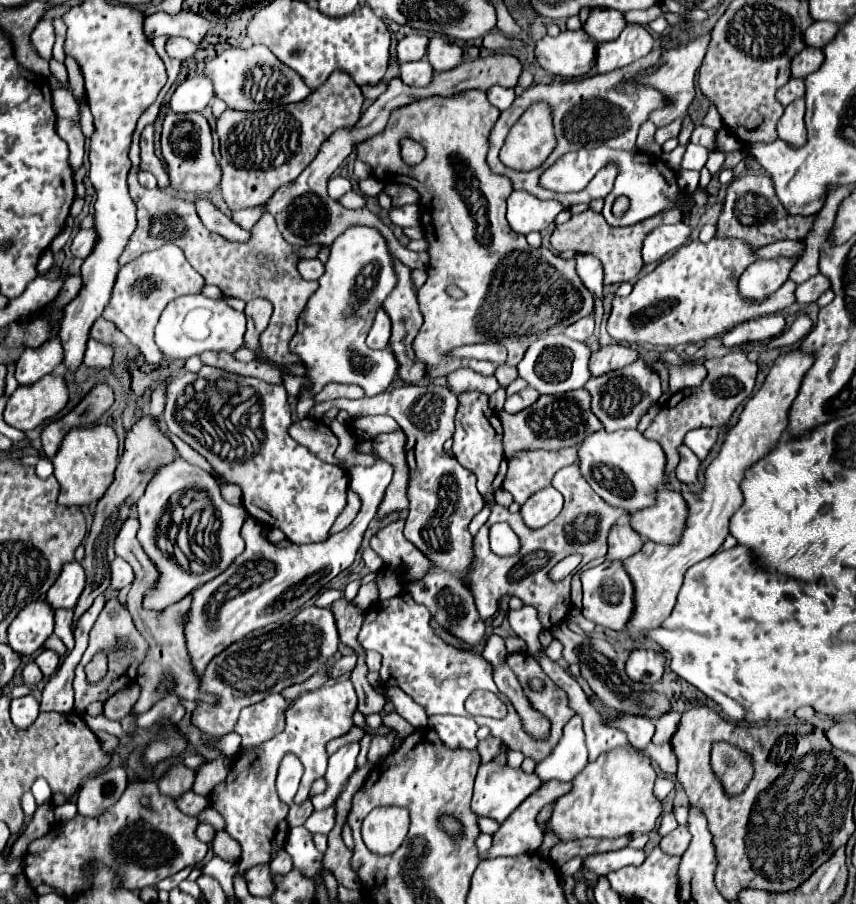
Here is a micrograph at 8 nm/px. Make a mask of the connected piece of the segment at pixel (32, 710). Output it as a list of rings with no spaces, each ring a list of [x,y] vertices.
[[[26,695],[26,697],[20,697],[20,699],[12,699],[10,715],[12,715],[12,723],[18,729],[30,727],[36,721],[38,713],[40,713],[38,711],[38,701],[32,695]]]

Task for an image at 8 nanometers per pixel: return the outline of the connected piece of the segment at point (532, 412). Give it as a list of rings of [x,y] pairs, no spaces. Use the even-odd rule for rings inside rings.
[[[582,387],[576,391],[568,391],[562,395],[542,395],[532,407],[524,409],[522,413],[510,415],[500,411],[498,413],[502,427],[504,427],[504,453],[510,455],[522,449],[562,449],[580,445],[584,437],[602,429],[600,419],[590,409],[590,393]]]

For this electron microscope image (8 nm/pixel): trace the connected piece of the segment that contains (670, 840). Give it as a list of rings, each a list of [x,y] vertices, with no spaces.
[[[678,827],[660,841],[660,849],[664,849],[664,853],[668,853],[668,855],[676,855],[676,853],[682,855],[684,849],[688,847],[688,843],[690,843],[690,833],[680,831],[680,827]]]

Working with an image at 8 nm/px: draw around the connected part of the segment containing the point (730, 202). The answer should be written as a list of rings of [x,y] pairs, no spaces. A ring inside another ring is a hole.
[[[746,175],[728,185],[728,195],[718,219],[716,237],[740,237],[740,241],[748,241],[748,245],[752,245],[754,249],[780,239],[804,241],[812,231],[816,219],[818,215],[792,217],[790,213],[784,213],[784,207],[780,205],[772,189],[772,179],[768,175]]]

